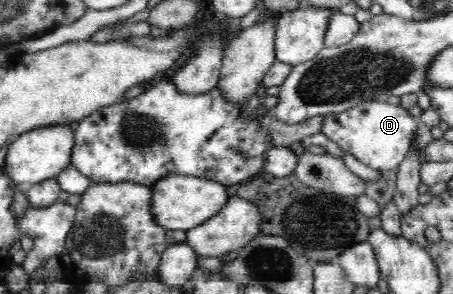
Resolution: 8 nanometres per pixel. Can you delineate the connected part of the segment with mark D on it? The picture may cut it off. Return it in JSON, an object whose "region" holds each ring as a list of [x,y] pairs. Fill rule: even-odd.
{"region":[[[363,101],[340,113],[322,115],[320,133],[335,142],[341,151],[353,155],[377,172],[390,170],[407,156],[417,132],[418,118],[398,101]]]}

